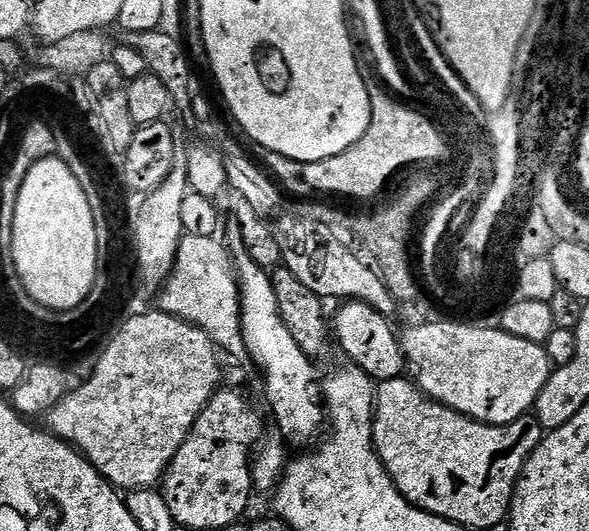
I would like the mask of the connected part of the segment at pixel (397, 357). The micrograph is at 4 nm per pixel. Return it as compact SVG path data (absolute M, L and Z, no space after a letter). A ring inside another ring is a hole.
M350 300L339 305L334 320L334 338L349 356L351 363L367 374L373 382L398 380L405 375L406 361L400 349L400 336L392 329L393 321L369 304Z

